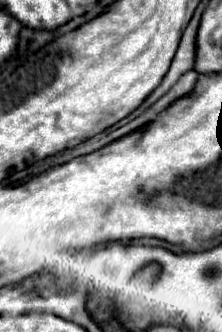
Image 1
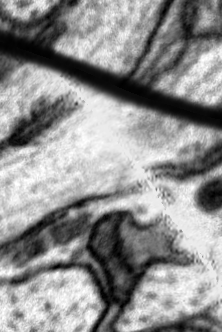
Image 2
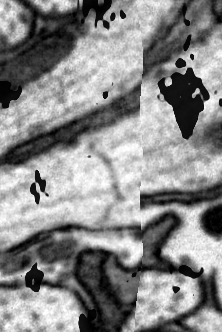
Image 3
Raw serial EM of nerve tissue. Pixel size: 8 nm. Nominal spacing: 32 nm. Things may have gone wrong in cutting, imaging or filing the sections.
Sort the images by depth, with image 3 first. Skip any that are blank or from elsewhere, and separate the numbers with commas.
3, 2, 1

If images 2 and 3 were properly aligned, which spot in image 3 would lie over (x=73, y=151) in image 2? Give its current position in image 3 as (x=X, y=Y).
(x=68, y=183)

